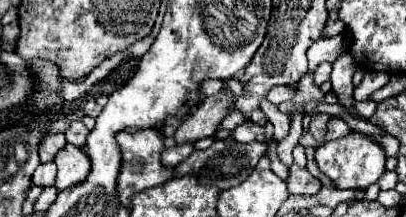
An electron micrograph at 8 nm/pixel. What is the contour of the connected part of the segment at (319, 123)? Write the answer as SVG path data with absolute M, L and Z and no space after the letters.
M316 115L314 119L312 119L312 123L310 123L310 127L308 127L308 131L310 131L310 135L322 145L324 143L324 139L326 139L326 121L328 121L330 117L328 115Z

